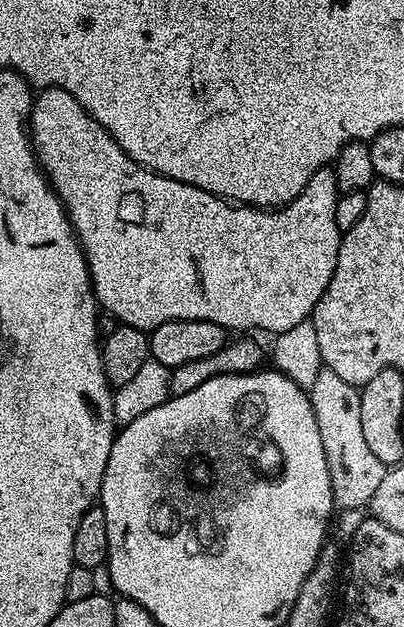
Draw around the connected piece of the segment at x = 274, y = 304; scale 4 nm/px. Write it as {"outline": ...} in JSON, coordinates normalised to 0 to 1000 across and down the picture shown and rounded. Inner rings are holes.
{"outline":[[[111,139],[89,150],[77,182],[77,223],[82,242],[101,260],[101,268],[124,295],[161,325],[161,341],[191,370],[191,386],[210,402],[220,437],[230,447],[230,469],[240,474],[243,488],[257,498],[285,502],[302,518],[322,518],[337,525],[376,528],[403,515],[426,512],[520,512],[542,515],[562,528],[577,525],[658,525],[666,534],[705,531],[725,525],[730,515],[750,515],[775,504],[775,493],[790,483],[800,464],[809,464],[809,451],[819,451],[819,439],[829,432],[829,419],[839,407],[839,394],[849,376],[847,360],[834,360],[834,314],[839,303],[822,268],[807,266],[780,273],[780,279],[760,292],[760,298],[738,314],[710,327],[681,333],[641,333],[624,327],[577,325],[554,314],[535,314],[493,298],[473,298],[450,289],[406,282],[401,276],[381,276],[347,263],[327,250],[312,247],[304,234],[272,212],[228,187],[186,158],[186,152],[166,152],[166,145]]]}

